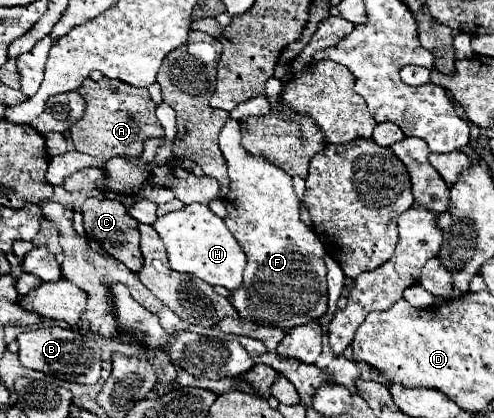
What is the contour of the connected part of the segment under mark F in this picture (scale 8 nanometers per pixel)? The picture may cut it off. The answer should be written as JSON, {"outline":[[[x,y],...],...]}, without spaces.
{"outline":[[[235,119],[227,121],[227,125],[219,133],[219,147],[223,157],[227,159],[231,177],[231,193],[225,197],[227,217],[223,221],[247,257],[243,285],[235,289],[231,297],[231,303],[235,305],[239,317],[251,323],[279,327],[283,331],[319,319],[327,311],[327,267],[323,261],[325,247],[319,241],[319,237],[311,229],[307,229],[299,219],[299,203],[293,191],[293,179],[279,167],[271,165],[269,161],[263,161],[263,157],[251,157],[249,153],[243,153],[241,131]]]}

